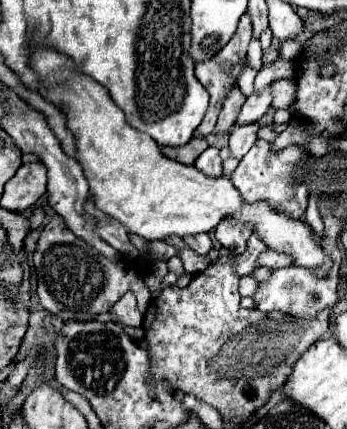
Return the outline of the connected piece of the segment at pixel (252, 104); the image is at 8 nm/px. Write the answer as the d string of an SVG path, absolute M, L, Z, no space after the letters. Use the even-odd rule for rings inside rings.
M267 86L261 94L251 94L245 100L245 104L243 104L243 108L241 108L235 124L241 126L241 124L253 124L253 122L261 120L261 116L267 112L269 106L271 106L271 90Z

